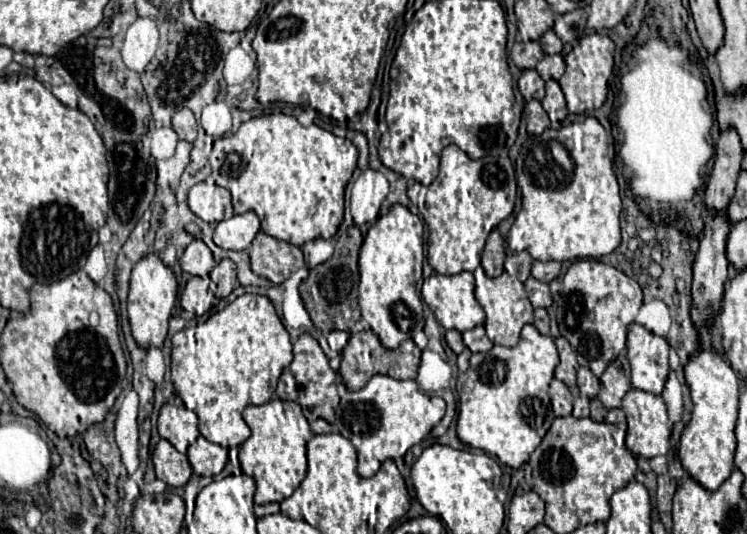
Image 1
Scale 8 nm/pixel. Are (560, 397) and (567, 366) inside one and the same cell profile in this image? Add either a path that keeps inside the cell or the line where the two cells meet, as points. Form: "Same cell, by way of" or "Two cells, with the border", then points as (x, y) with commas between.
Two cells, with the border (554, 378), (559, 379), (559, 381), (563, 381), (565, 385), (571, 387)

